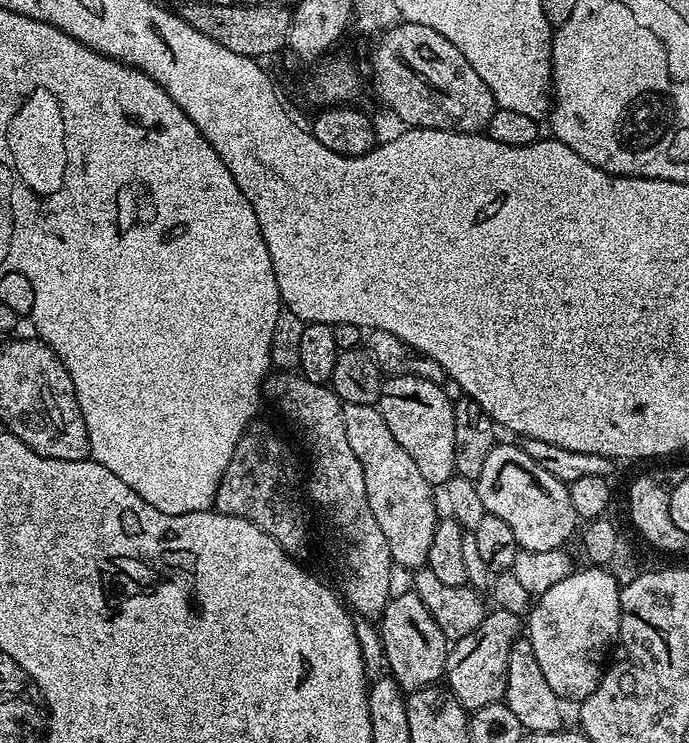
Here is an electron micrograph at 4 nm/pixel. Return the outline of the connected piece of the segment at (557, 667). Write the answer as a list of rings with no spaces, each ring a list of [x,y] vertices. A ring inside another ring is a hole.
[[[585,566],[586,568],[574,570],[566,578],[562,578],[562,582],[557,582],[556,585],[550,586],[550,590],[546,590],[540,596],[535,597],[534,603],[536,604],[532,608],[532,613],[529,614],[528,620],[526,616],[526,638],[534,646],[534,654],[538,658],[538,666],[542,666],[542,674],[546,678],[546,682],[550,685],[550,690],[554,690],[554,694],[560,697],[561,701],[579,702],[588,697],[597,686],[600,685],[600,677],[602,675],[602,669],[605,667],[606,659],[604,660],[604,651],[608,647],[613,647],[614,641],[620,634],[620,589],[621,585],[617,584],[616,579],[604,566]]]

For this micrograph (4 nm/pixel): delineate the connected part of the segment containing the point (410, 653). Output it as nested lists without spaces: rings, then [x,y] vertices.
[[[411,591],[393,596],[388,601],[384,613],[378,617],[378,627],[380,629],[380,641],[384,647],[384,662],[387,671],[392,679],[398,682],[401,692],[407,694],[433,687],[439,681],[436,679],[439,676],[441,679],[445,675],[448,667],[450,642],[444,637],[442,630],[438,630],[438,622],[434,622],[430,610],[426,610],[426,602],[422,602],[422,598],[418,598],[416,592]]]

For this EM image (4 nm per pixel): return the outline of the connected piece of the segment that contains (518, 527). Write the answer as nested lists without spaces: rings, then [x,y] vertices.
[[[497,442],[490,450],[486,463],[482,466],[482,474],[474,482],[476,492],[480,495],[485,512],[502,518],[502,522],[510,525],[517,545],[523,550],[554,550],[564,548],[567,540],[571,538],[572,531],[578,525],[578,517],[574,506],[570,506],[568,485],[564,484],[550,470],[542,470],[530,454],[526,454],[519,443],[504,444]]]

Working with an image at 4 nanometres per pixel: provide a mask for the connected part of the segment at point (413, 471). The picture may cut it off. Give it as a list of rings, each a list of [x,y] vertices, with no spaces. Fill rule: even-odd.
[[[344,404],[344,425],[350,450],[354,450],[354,458],[358,458],[362,466],[370,510],[374,510],[374,518],[378,518],[382,534],[386,534],[386,546],[390,546],[392,563],[413,570],[425,567],[438,519],[436,500],[432,497],[433,485],[422,478],[410,454],[398,446],[386,422],[382,422],[379,407],[371,404]]]

